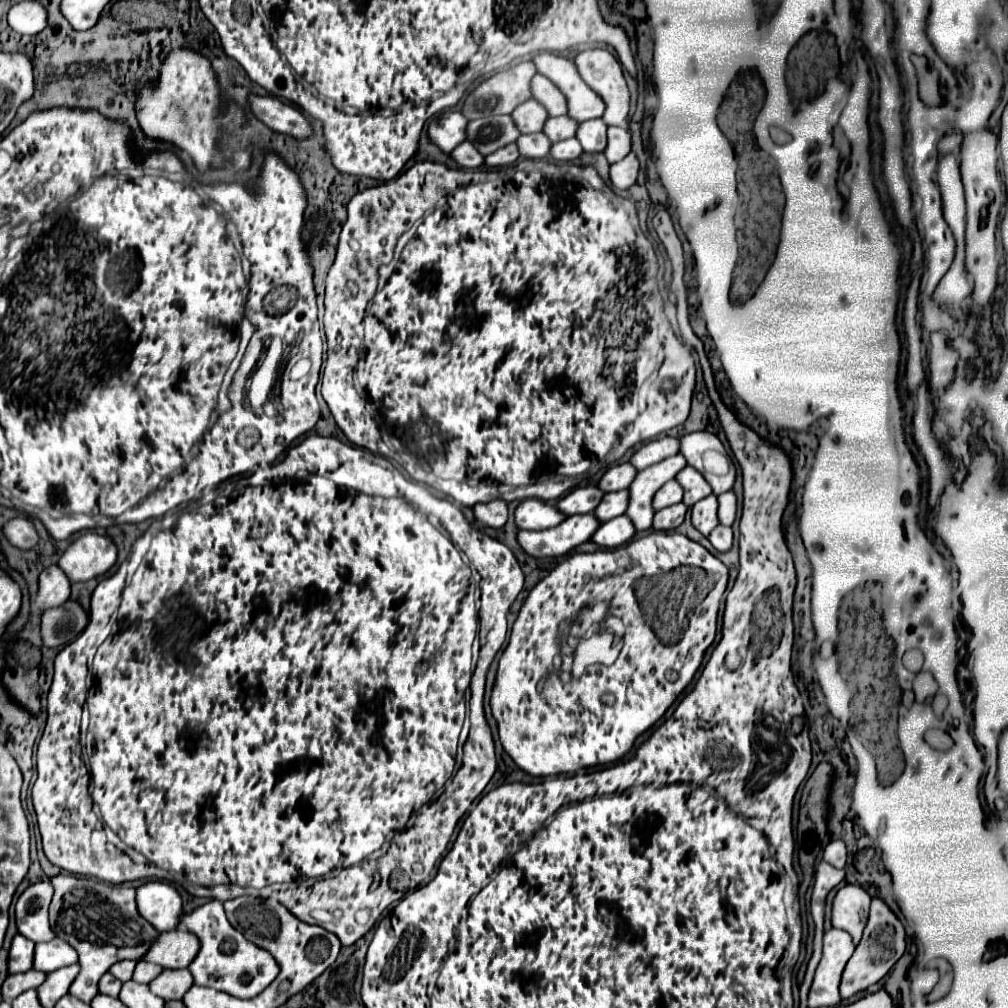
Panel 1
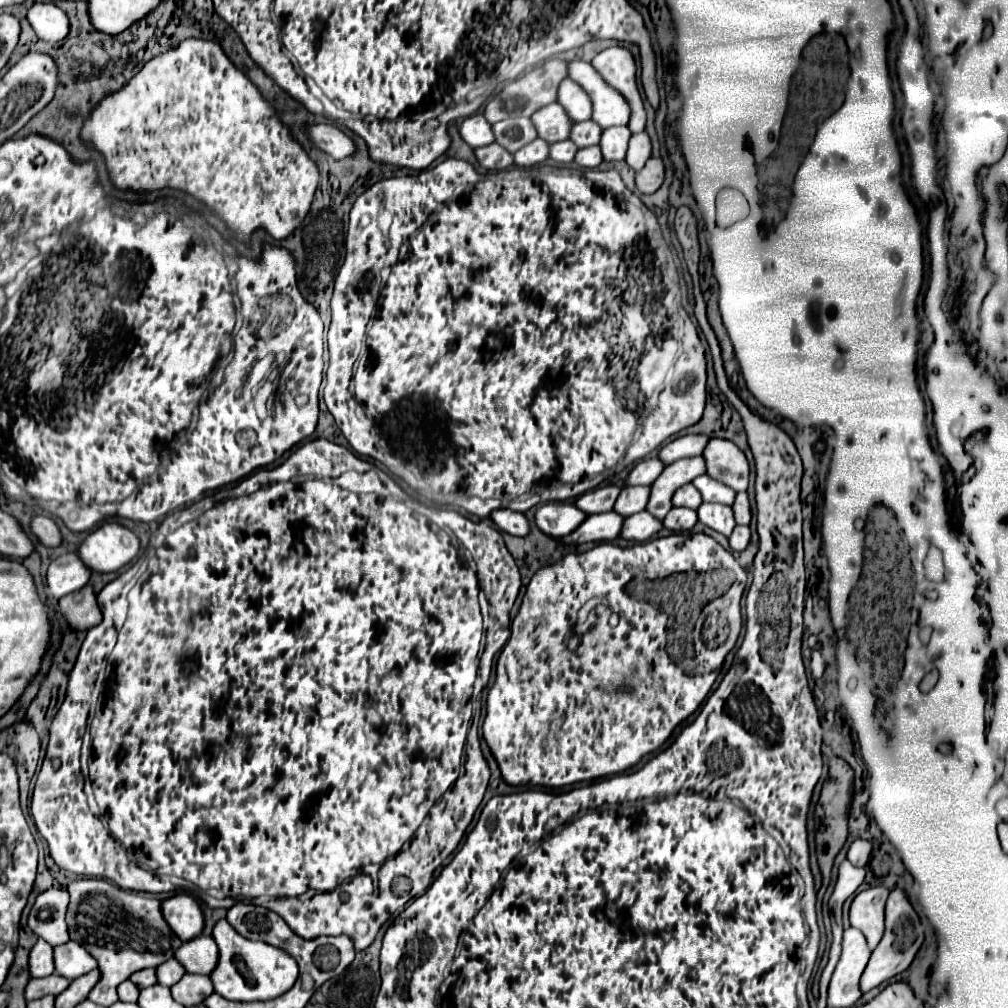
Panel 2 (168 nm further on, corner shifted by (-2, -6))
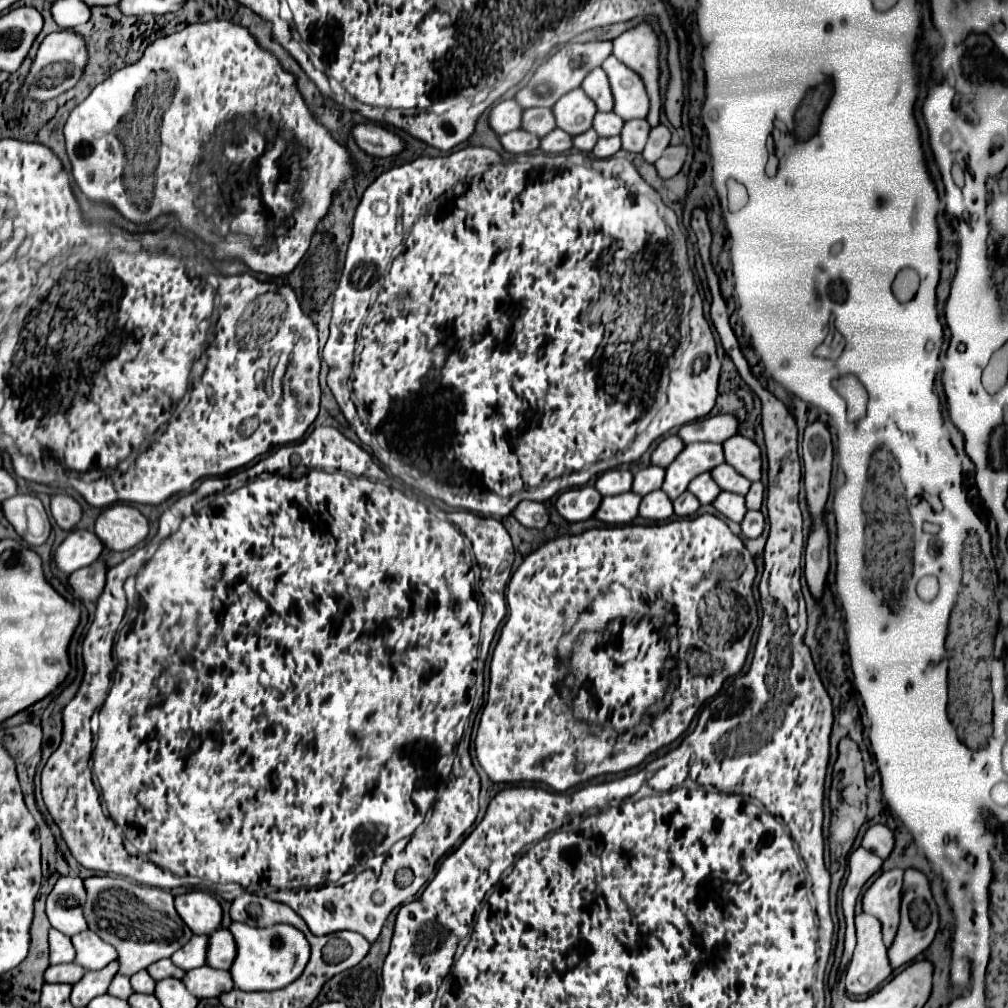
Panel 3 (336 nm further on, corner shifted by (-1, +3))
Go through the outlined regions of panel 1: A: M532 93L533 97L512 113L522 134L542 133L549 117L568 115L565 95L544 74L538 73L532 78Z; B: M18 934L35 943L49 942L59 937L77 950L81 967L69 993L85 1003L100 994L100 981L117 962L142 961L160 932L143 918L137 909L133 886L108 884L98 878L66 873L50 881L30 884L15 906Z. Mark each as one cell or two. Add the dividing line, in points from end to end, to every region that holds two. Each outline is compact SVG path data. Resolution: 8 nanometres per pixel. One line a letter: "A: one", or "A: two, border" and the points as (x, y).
A: two, border (532, 98), (535, 98), (550, 116)
B: two, border (50, 881), (53, 895), (48, 907), (48, 917), (52, 931), (56, 936)

